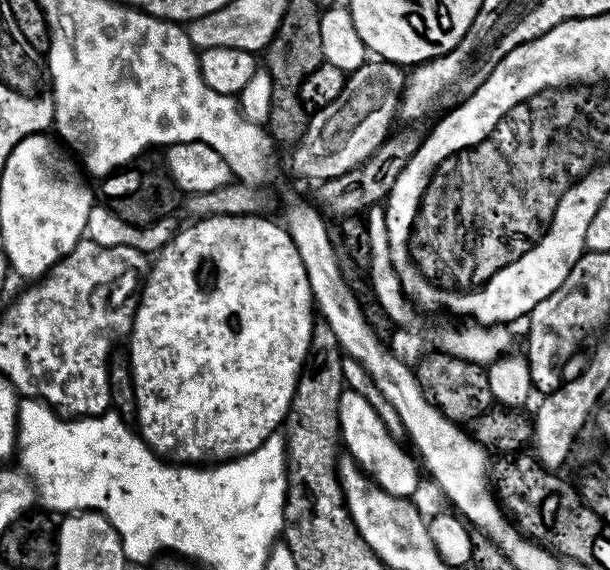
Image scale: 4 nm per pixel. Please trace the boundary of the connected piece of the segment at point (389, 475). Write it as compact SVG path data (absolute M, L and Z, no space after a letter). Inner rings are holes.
M351 390L343 391L341 406L338 408L338 426L345 451L346 448L350 451L347 453L369 473L376 484L384 486L387 492L393 492L402 498L409 497L411 495L409 492L417 490L419 465L415 457L413 455L410 457L394 441L392 434L394 432L360 394Z

